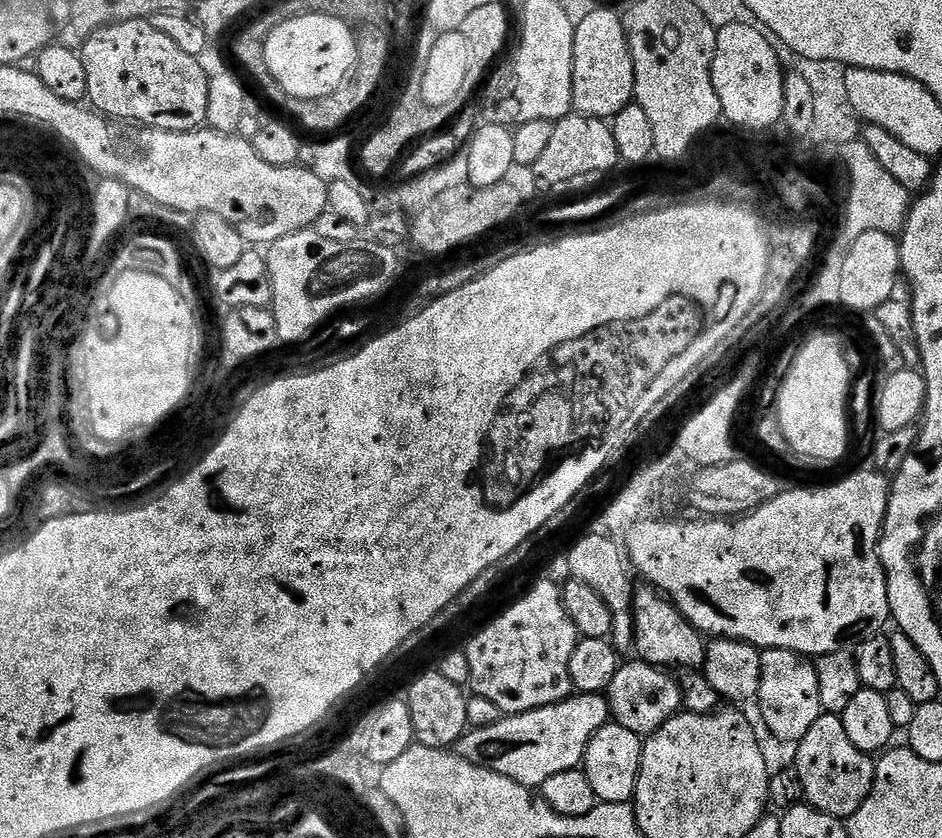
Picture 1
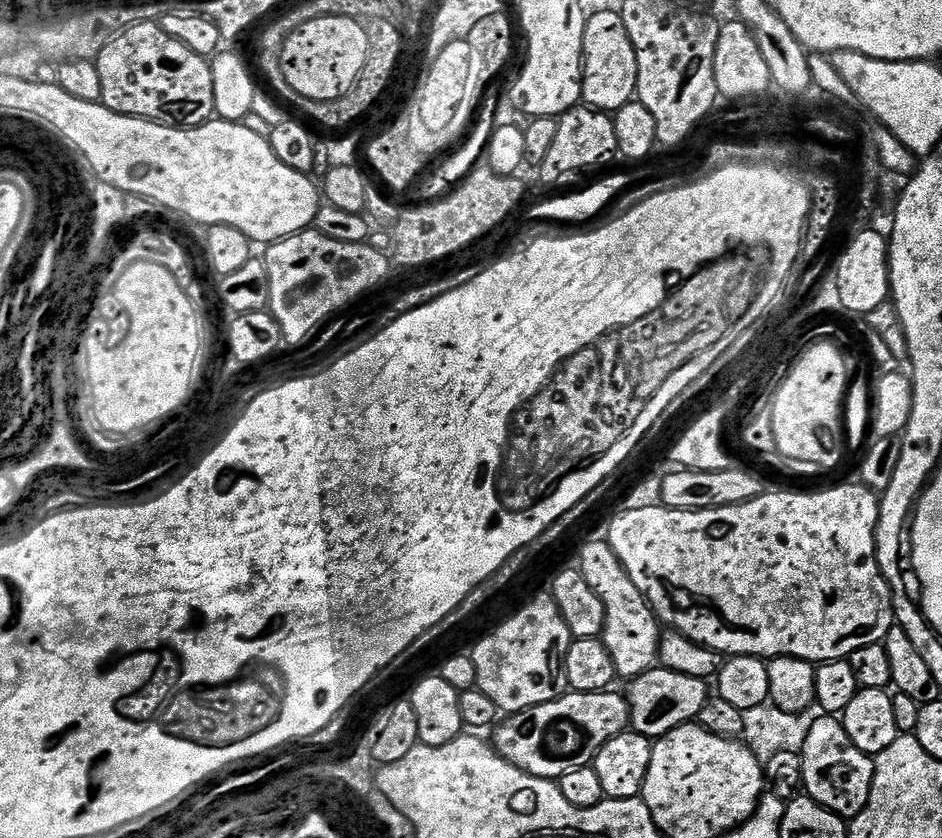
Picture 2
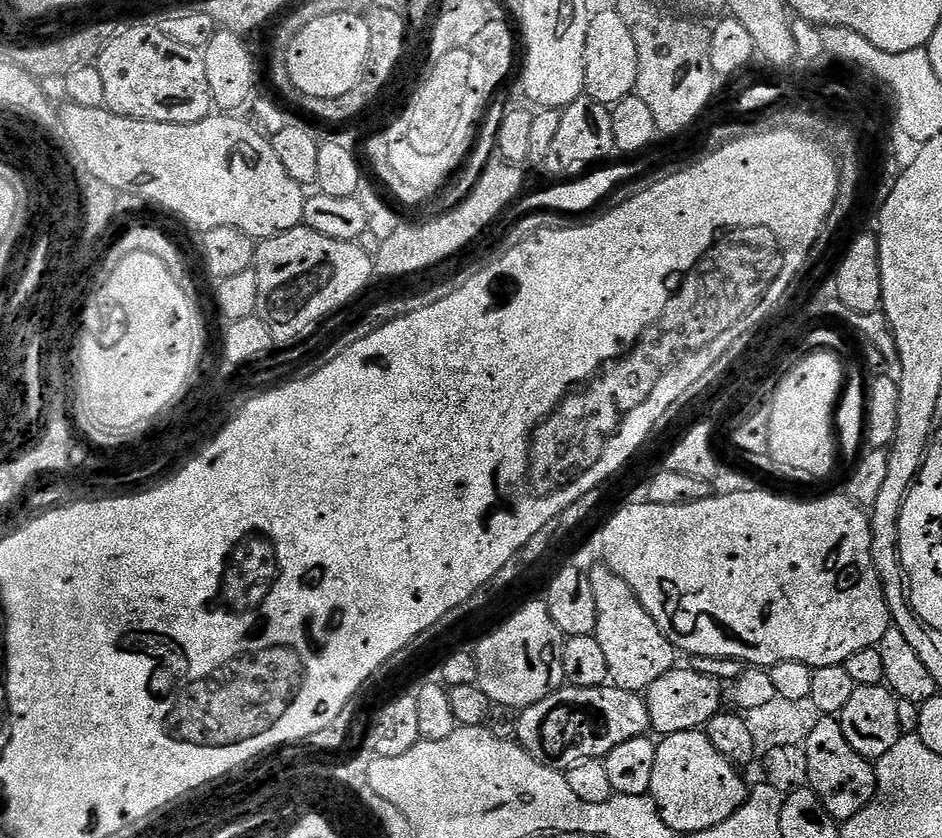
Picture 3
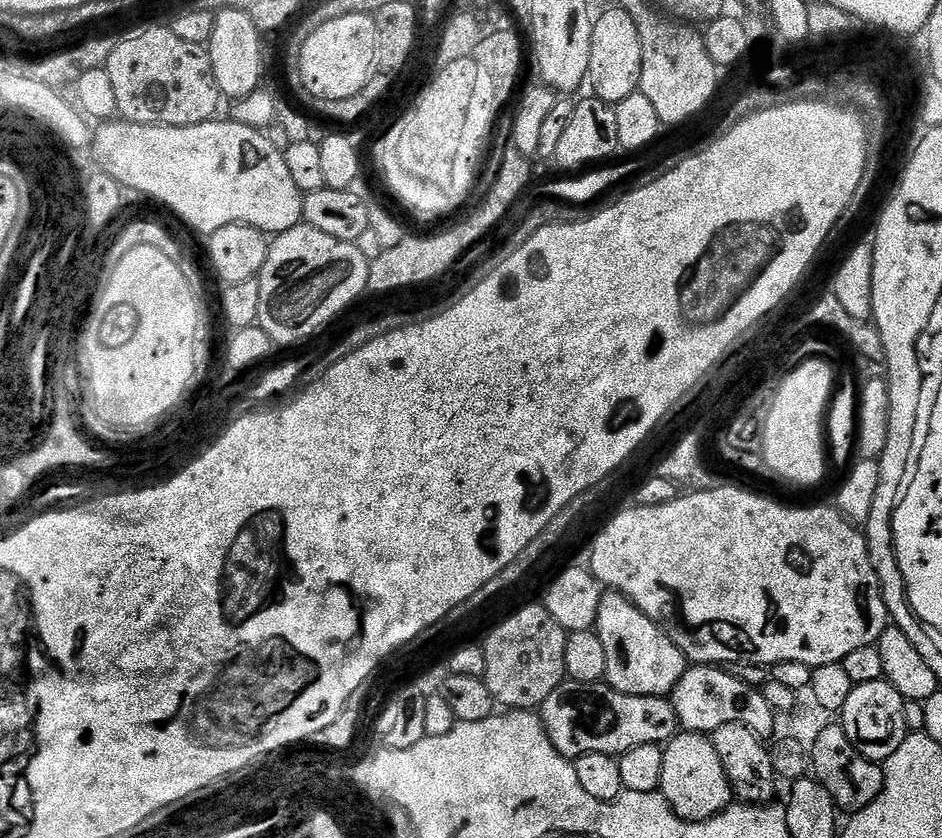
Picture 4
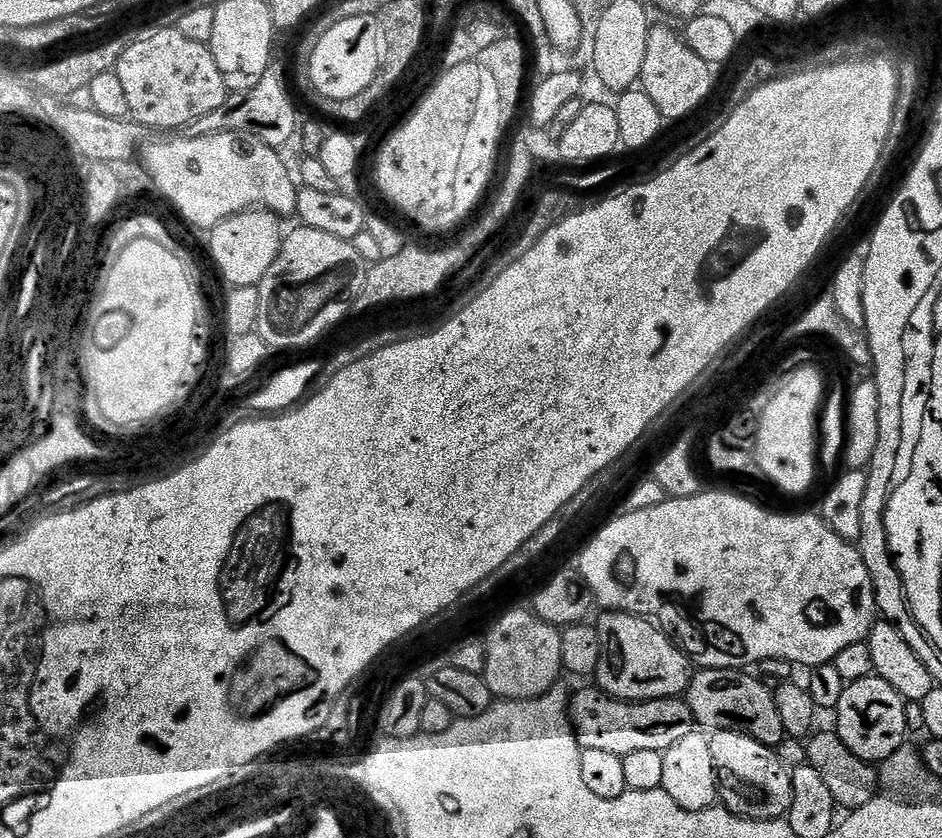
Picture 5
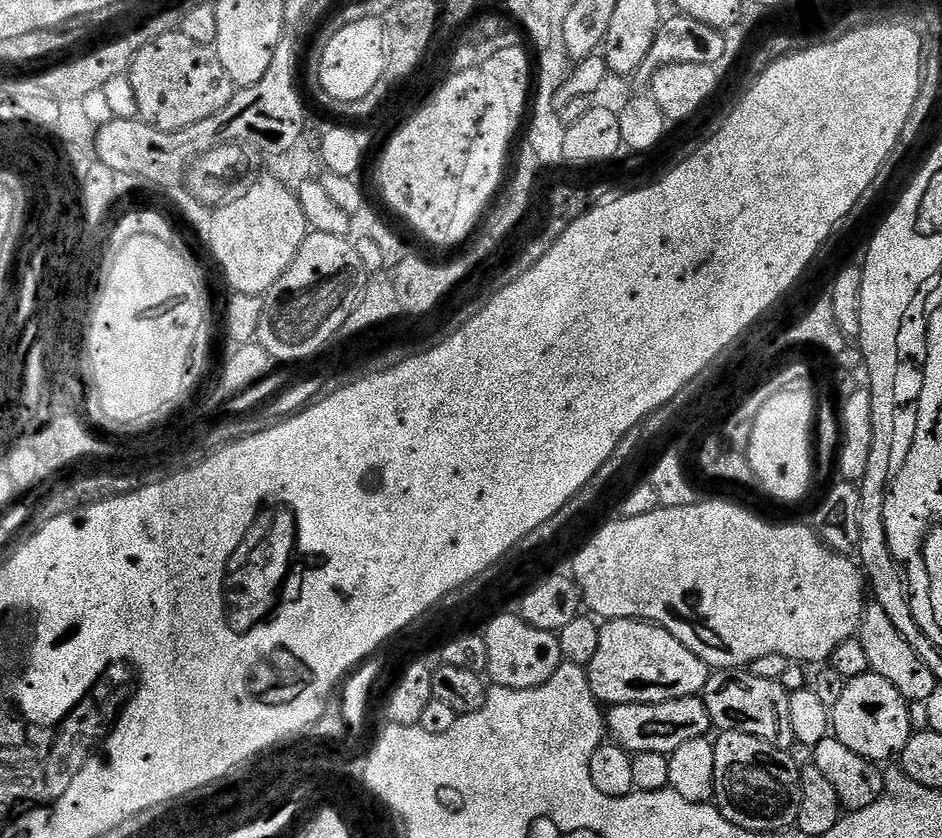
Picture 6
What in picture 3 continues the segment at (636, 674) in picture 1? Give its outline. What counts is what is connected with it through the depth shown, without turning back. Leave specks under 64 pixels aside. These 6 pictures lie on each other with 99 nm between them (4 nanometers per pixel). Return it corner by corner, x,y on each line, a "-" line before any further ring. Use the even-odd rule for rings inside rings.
677,666
671,668
658,682
654,682
647,690
648,713
652,723
651,731
660,732
661,737
673,736
679,732
690,732
703,729
709,722
722,711
723,700
726,692
722,689
721,681
698,673
692,666

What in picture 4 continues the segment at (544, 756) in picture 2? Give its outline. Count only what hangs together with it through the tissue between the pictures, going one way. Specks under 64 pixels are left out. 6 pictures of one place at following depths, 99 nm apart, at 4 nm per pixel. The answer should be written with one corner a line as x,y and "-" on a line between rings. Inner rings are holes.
568,680
557,686
554,694
540,705
538,715
558,754
573,762
582,754
606,754
618,758
634,746
664,746
678,732
671,699
622,694
604,682
579,684

